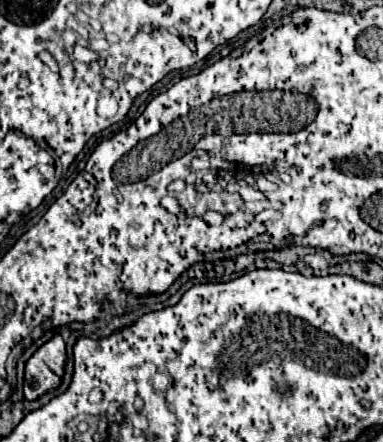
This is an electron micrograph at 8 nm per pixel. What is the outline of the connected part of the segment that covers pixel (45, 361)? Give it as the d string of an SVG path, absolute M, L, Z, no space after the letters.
M54 334L26 362L26 368L24 368L26 400L36 400L44 392L58 388L64 374L64 364L66 364L64 340L60 334Z

